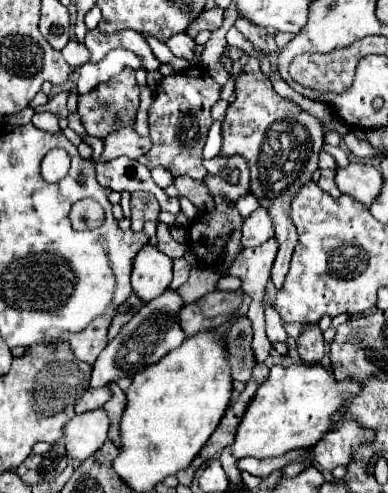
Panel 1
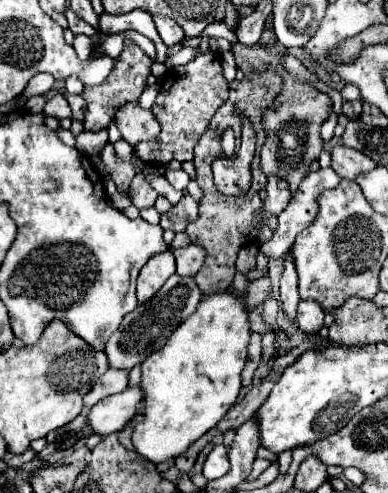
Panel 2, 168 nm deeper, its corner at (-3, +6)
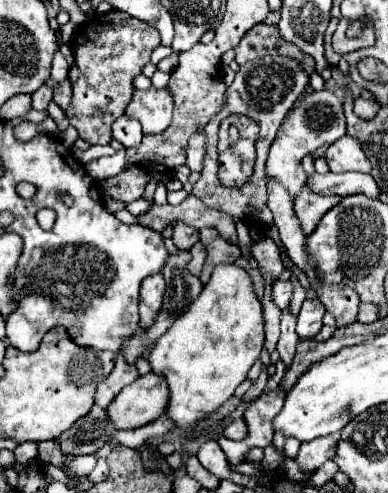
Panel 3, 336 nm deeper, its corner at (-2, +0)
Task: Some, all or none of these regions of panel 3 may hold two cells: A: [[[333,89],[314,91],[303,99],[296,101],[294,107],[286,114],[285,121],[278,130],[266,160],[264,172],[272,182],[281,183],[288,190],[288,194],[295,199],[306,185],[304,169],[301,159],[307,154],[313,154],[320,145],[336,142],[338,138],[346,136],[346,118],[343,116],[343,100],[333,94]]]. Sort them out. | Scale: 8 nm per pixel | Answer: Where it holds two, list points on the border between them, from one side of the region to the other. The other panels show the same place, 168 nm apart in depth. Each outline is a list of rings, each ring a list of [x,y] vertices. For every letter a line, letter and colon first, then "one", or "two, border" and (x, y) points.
A: one

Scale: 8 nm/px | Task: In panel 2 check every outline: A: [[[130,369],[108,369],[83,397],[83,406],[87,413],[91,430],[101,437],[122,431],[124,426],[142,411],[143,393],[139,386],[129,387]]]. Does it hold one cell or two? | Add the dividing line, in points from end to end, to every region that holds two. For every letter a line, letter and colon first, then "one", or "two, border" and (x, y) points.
A: two, border (128, 387), (100, 399), (86, 410)

